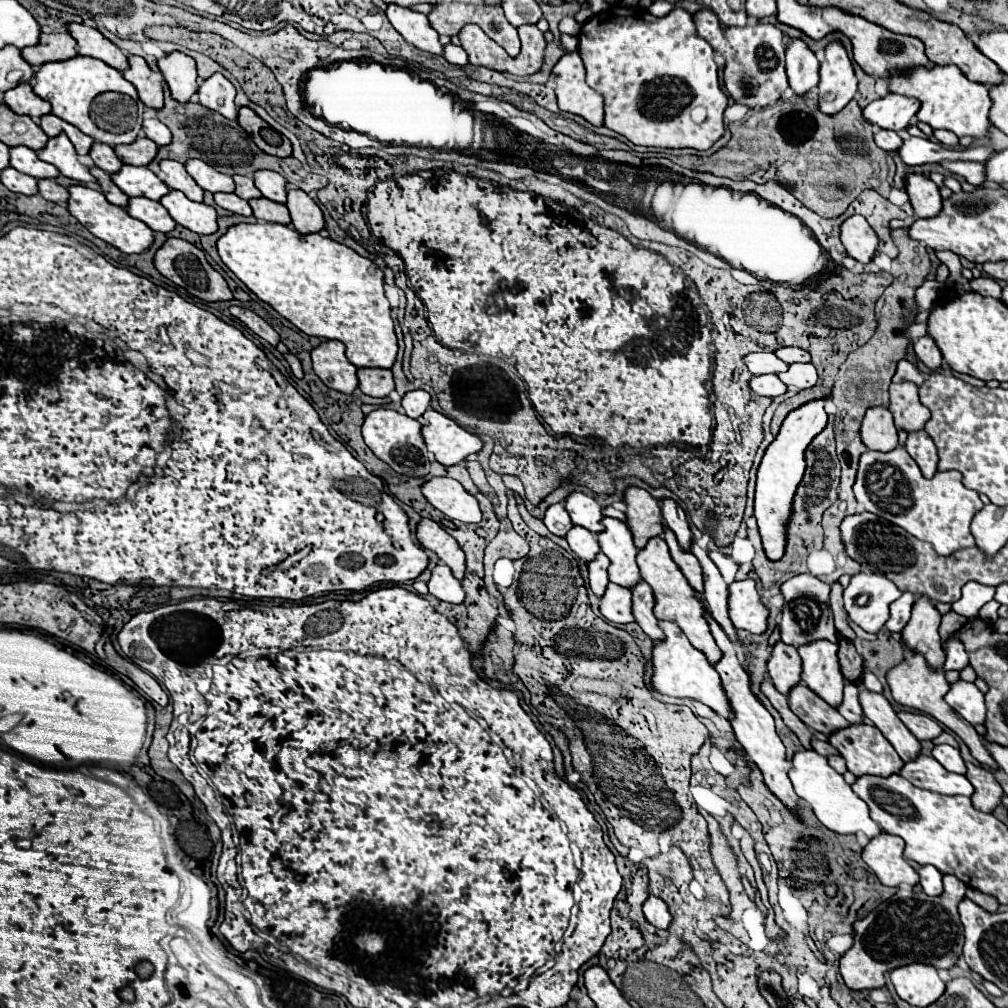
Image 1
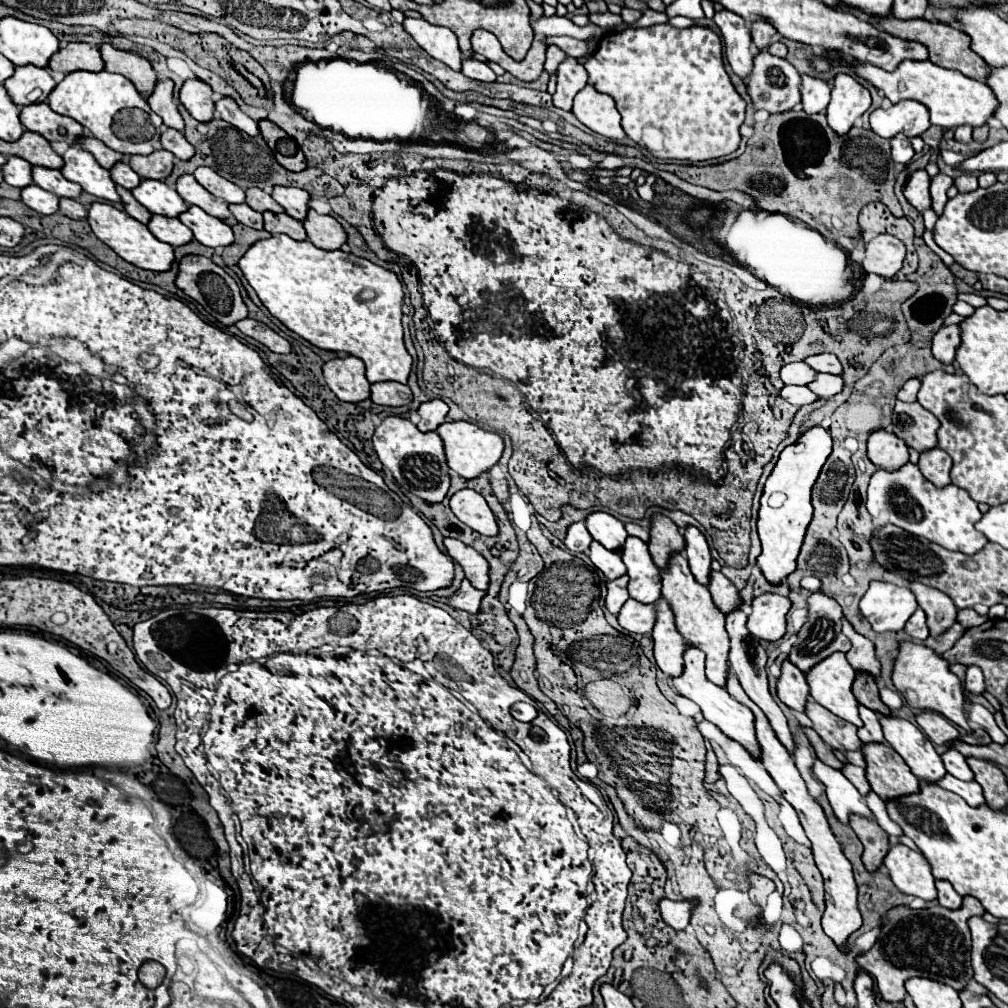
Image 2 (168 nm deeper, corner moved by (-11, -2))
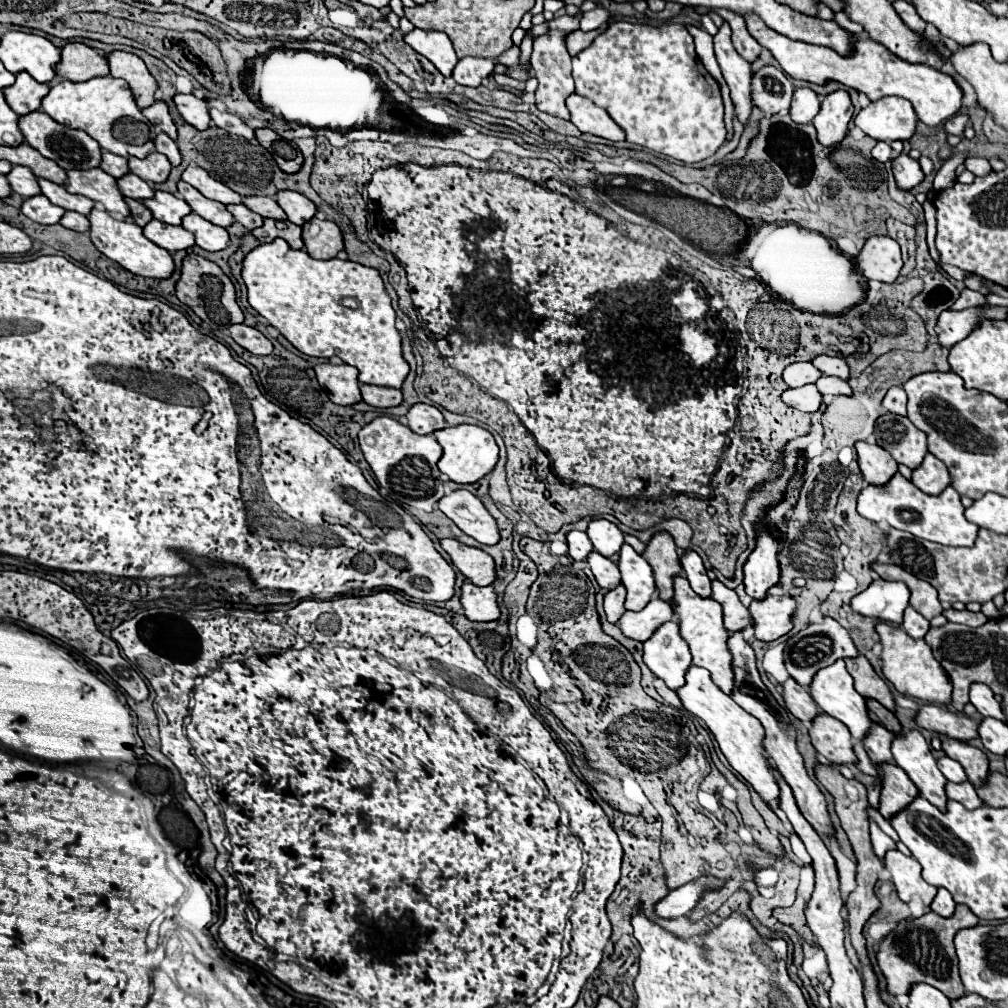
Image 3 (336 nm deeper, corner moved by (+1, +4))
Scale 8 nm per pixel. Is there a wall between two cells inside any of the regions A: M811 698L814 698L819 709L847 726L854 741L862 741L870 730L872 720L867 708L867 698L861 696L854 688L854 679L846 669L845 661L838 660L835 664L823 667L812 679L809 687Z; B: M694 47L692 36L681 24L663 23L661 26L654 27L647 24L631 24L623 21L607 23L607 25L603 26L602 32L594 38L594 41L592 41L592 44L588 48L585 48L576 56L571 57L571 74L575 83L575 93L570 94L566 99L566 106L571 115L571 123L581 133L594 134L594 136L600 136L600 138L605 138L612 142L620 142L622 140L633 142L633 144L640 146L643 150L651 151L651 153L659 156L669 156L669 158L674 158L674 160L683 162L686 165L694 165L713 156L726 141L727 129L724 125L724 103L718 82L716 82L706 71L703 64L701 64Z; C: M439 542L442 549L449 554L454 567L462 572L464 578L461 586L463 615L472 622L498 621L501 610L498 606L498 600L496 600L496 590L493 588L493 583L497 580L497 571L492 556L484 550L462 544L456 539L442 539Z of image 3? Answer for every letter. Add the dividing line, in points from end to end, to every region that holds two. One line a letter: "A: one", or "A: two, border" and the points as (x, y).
A: one
B: two, border (575, 93), (577, 92), (588, 97), (601, 107), (623, 131), (625, 139)
C: two, border (464, 580), (466, 579), (480, 586), (492, 585)

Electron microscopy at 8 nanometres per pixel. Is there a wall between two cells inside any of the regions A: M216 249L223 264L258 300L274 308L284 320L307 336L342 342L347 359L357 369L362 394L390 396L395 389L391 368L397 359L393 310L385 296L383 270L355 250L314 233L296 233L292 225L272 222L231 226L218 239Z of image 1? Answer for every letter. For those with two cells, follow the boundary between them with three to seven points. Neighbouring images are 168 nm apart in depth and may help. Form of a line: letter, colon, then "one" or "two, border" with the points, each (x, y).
A: two, border (358, 369), (366, 367), (389, 369)

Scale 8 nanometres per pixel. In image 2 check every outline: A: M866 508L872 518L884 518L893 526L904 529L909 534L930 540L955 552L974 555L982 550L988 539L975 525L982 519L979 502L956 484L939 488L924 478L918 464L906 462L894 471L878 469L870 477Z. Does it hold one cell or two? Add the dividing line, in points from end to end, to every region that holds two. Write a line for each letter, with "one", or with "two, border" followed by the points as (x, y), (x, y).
A: one

